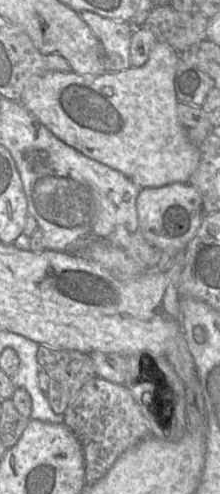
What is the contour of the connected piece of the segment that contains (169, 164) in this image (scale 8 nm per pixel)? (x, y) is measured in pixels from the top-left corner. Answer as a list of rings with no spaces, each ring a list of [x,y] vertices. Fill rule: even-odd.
[[[157,41],[150,50],[148,60],[140,67],[97,76],[80,75],[72,71],[48,73],[28,85],[18,102],[63,143],[119,171],[140,189],[188,183],[198,167],[201,152],[199,146],[190,142],[187,129],[177,116],[174,80],[178,54],[168,44]]]

